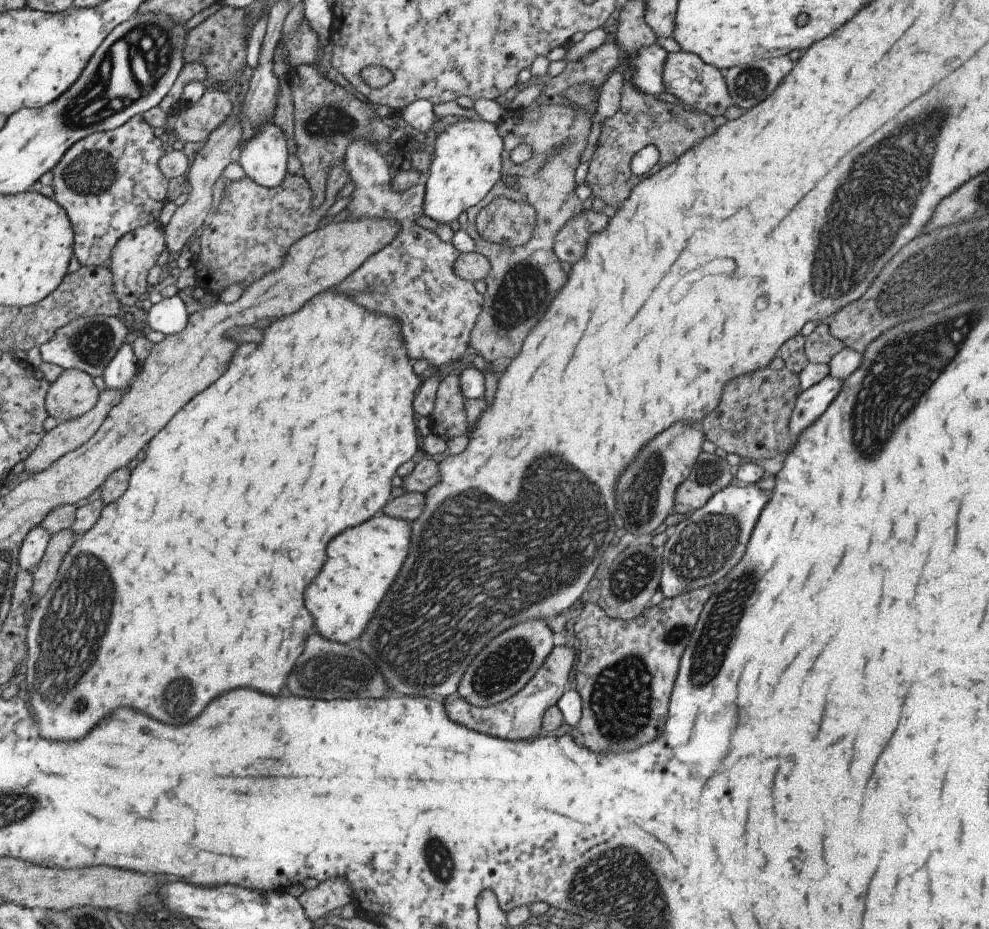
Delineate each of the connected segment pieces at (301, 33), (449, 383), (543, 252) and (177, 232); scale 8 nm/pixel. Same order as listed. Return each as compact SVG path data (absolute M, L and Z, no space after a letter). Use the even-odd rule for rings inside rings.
M302 19L295 35L285 41L284 49L288 52L288 63L290 66L298 64L315 65L317 54L327 51L321 47L315 33L308 27L308 24Z
M446 375L439 383L432 412L428 415L430 432L445 440L465 432L465 411L459 377Z
M551 104L528 111L508 112L496 124L502 138L500 178L477 204L466 210L467 220L462 228L474 242L473 252L483 255L490 264L489 272L484 278L484 301L468 342L475 349L475 354L481 355L487 362L507 362L507 356L517 354L523 338L543 316L547 304L567 278L566 272L559 266L560 260L553 254L552 244L563 224L582 210L581 201L574 193L573 173L580 163L581 152L587 146L587 136L591 130L589 118L585 111L572 109L567 105ZM519 144L530 146L532 154L522 164L515 164L509 159L509 152ZM556 147L561 147L560 151L552 153ZM513 174L518 174L517 183L505 186L502 178ZM499 196L512 201L528 202L536 210L536 226L532 237L523 246L504 247L487 242L474 228L475 213Z
M235 106L235 110L230 111L223 122L207 135L203 146L197 150L196 156L185 174L186 183L191 187L187 192L187 200L183 205L175 208L169 222L163 227L165 245L169 252L178 254L180 250L186 248L191 234L194 234L195 230L204 224L203 221L211 204L211 186L215 180L222 177L221 172L225 166L234 160L235 152L240 144L242 128L238 125L239 112L240 108Z

